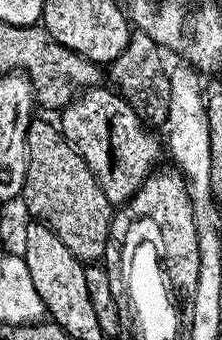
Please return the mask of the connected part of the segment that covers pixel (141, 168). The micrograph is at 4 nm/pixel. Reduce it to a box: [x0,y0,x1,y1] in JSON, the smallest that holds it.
[59,86,163,206]

